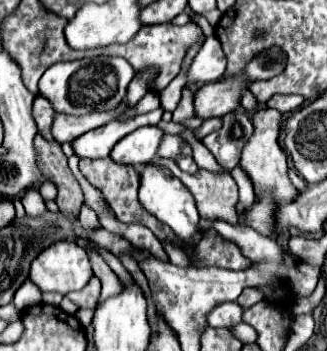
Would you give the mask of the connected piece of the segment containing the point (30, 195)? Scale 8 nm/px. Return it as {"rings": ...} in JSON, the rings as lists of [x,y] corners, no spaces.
{"rings":[[[35,189],[25,191],[23,197],[21,197],[21,203],[23,203],[29,217],[39,217],[39,215],[43,215],[47,211],[47,205],[45,205],[41,193],[37,193]]]}

